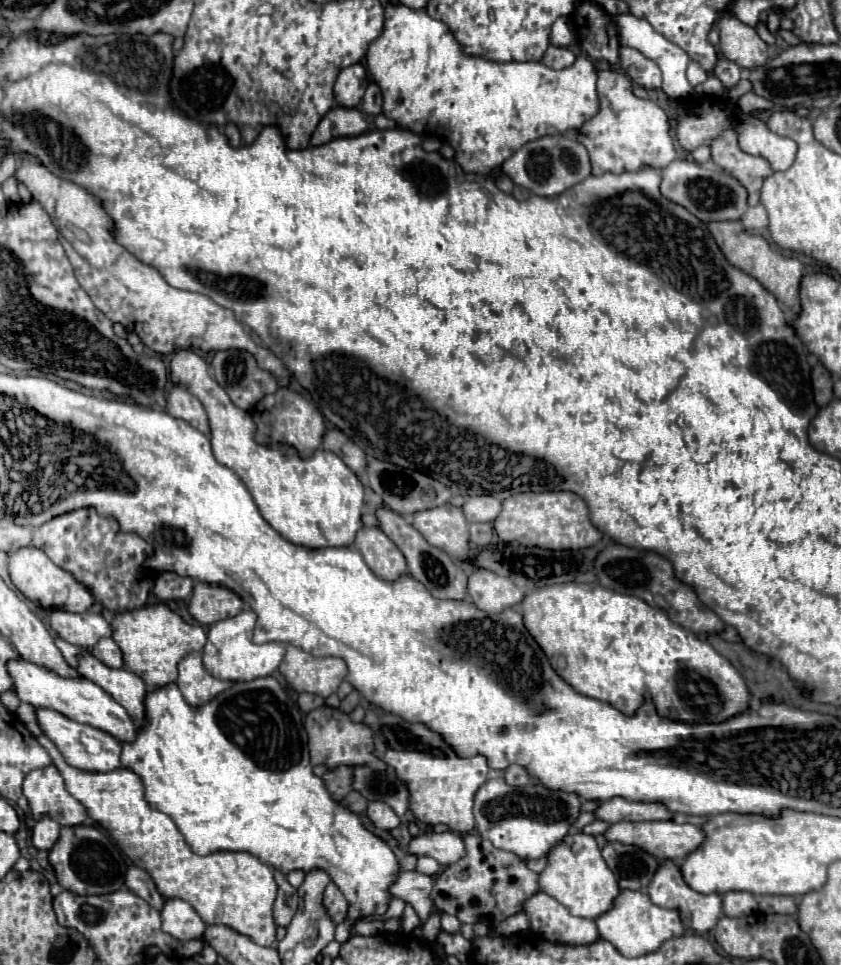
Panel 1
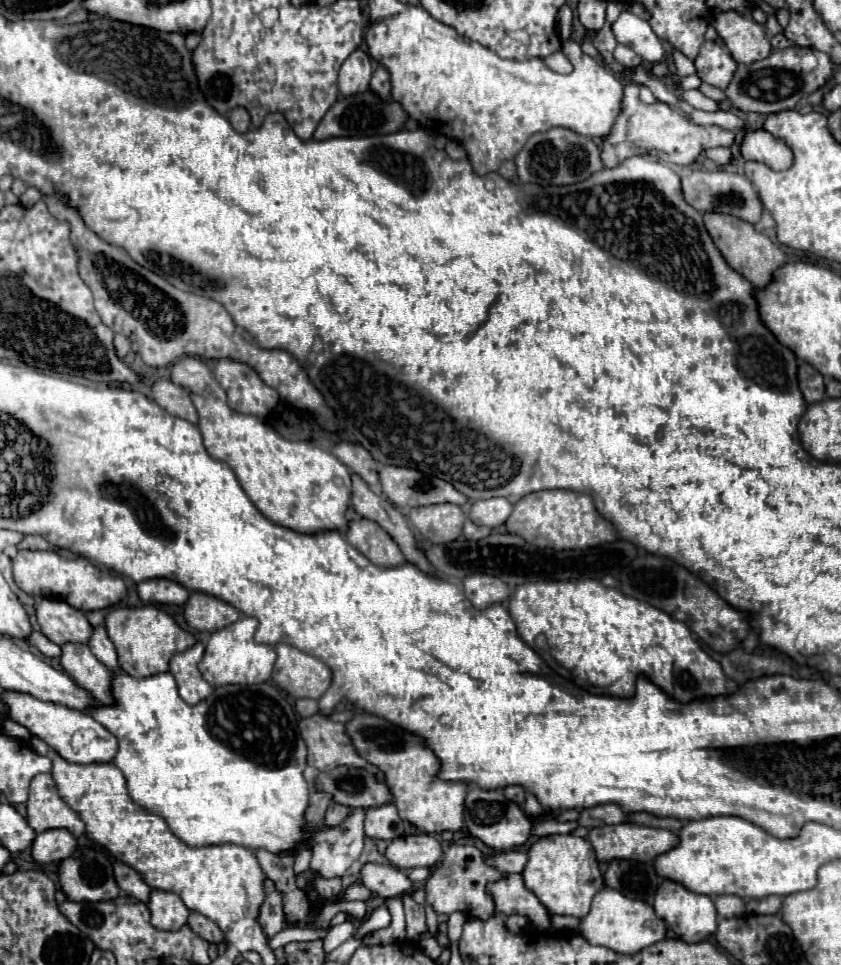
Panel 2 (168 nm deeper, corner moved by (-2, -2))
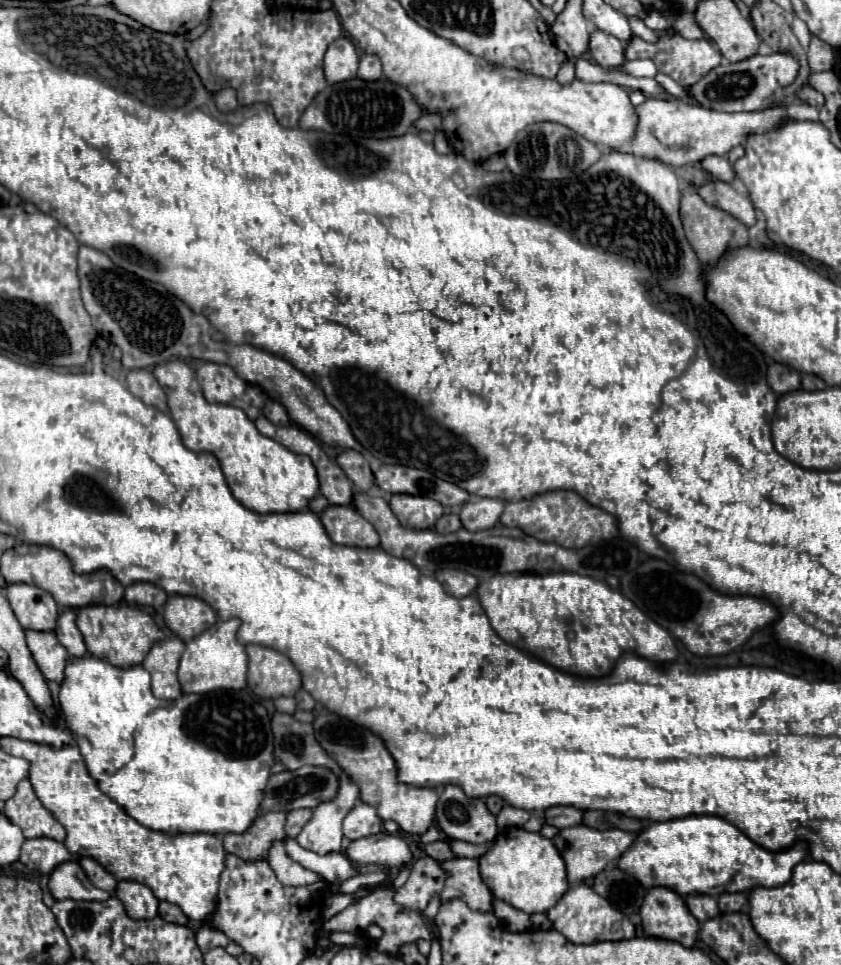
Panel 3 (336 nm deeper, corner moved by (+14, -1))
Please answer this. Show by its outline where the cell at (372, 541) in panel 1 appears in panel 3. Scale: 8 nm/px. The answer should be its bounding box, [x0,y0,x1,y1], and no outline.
[320,504,380,548]

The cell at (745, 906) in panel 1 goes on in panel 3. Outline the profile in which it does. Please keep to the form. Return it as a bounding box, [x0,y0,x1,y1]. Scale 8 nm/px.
[684,894,718,922]

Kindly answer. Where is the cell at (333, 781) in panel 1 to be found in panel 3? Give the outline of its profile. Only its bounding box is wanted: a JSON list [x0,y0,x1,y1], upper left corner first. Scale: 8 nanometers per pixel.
[224,812,286,860]

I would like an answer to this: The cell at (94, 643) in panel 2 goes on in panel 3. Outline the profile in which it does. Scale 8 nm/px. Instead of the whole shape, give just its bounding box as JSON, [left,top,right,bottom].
[54,610,88,658]

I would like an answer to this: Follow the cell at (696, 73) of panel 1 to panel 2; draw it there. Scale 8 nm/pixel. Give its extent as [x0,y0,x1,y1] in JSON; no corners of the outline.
[674,51,696,77]

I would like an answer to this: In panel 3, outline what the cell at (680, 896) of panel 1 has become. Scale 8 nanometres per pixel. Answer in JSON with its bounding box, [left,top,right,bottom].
[640,888,698,948]

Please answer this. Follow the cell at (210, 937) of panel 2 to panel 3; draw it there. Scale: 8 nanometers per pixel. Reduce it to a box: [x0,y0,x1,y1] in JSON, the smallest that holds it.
[158,902,188,924]

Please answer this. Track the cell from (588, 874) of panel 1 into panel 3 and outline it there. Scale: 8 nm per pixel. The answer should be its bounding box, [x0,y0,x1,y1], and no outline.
[476,826,568,914]

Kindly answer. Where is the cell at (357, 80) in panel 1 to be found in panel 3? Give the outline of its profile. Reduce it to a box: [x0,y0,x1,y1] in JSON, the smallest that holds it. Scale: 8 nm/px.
[324,36,358,84]

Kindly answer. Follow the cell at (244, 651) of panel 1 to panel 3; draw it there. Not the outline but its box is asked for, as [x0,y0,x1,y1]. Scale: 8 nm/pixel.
[178,618,248,694]

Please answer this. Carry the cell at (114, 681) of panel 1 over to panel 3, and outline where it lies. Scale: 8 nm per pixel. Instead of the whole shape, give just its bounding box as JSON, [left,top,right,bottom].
[26,632,70,682]

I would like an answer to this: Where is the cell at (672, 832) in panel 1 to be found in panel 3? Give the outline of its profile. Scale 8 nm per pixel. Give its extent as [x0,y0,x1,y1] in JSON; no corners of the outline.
[554,824,634,884]

